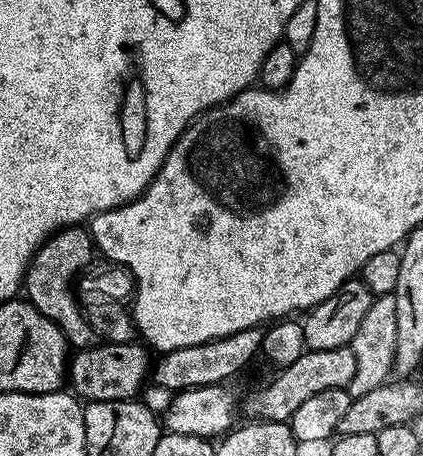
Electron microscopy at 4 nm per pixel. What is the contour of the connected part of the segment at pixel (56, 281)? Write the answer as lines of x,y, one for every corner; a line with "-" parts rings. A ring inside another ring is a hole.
83,225
65,226
38,247
22,283
22,294
26,301
38,308
38,312
42,312
46,320
58,324
72,348
87,348
97,341
97,336
84,315
81,299
78,294
76,298
72,291
72,281
79,276
80,270
91,264
92,254
94,255
94,243
91,233

